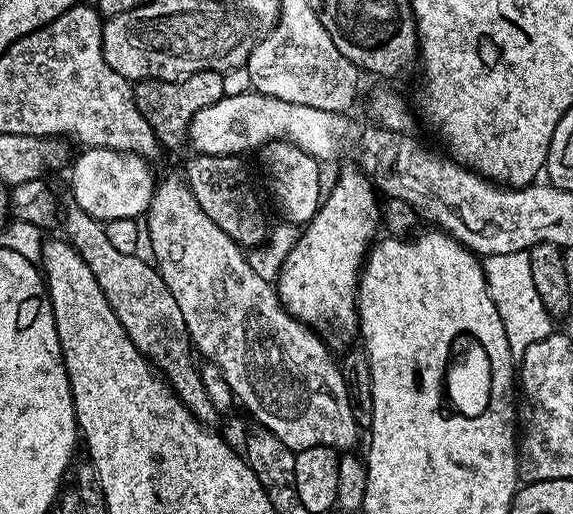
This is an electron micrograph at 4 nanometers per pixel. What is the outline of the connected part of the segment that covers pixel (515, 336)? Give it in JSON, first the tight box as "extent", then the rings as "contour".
{"extent":[482,251,554,364],"contour":[[[528,251],[489,254],[483,259],[482,265],[486,292],[491,296],[493,309],[499,314],[500,326],[504,327],[506,331],[509,359],[518,364],[524,358],[526,348],[529,347],[530,343],[537,343],[538,340],[542,340],[553,333],[554,320],[544,308],[540,295],[535,289]]]}

